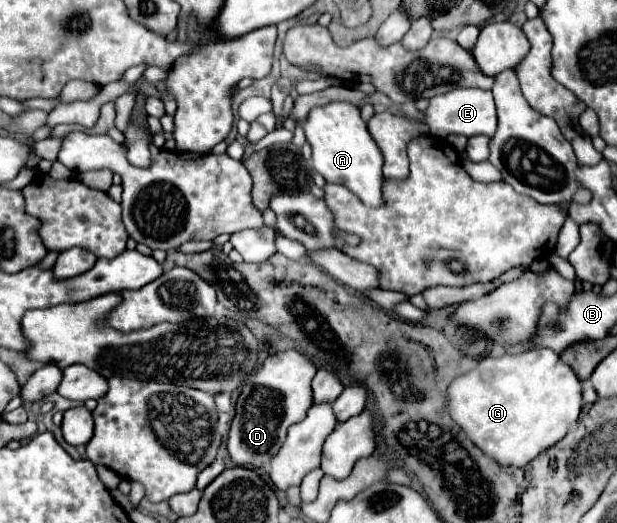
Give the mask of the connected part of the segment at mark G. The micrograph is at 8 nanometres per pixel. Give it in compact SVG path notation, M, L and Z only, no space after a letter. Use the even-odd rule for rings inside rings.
M549 348L487 356L447 388L453 422L501 466L521 468L561 440L581 412L581 382Z

